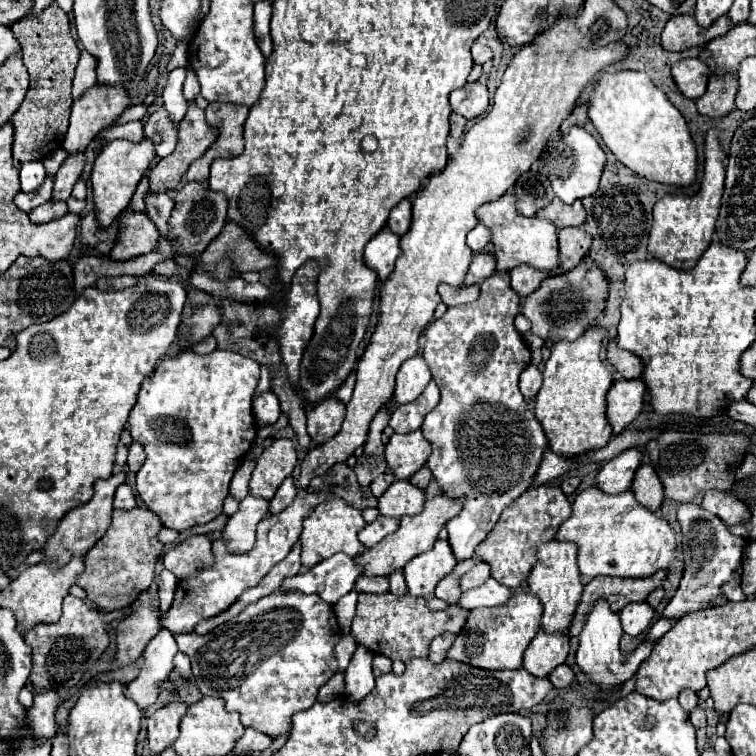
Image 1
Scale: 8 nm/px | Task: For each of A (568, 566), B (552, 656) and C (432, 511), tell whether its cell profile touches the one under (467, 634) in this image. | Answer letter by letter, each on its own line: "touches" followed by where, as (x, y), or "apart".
A: touches (541, 605)
B: touches (527, 647)
C: apart

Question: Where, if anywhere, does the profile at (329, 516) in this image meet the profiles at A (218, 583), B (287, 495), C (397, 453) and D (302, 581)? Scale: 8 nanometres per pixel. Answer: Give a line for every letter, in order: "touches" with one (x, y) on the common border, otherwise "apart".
A: touches (309, 515)
B: apart
C: apart
D: touches (332, 555)

